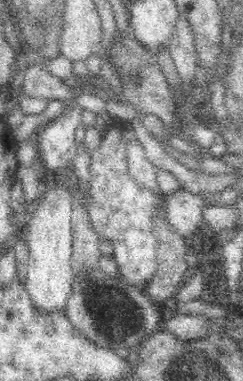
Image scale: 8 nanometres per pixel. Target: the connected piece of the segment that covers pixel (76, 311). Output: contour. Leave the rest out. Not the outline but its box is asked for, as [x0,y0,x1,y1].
[64,264,161,351]

